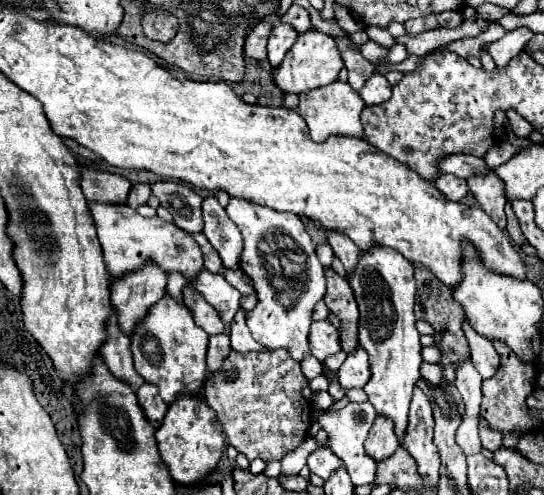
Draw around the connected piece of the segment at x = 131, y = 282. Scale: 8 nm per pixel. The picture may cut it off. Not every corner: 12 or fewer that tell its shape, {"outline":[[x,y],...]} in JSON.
{"outline":[[155,264],[111,284],[117,326],[131,336],[165,296]]}

